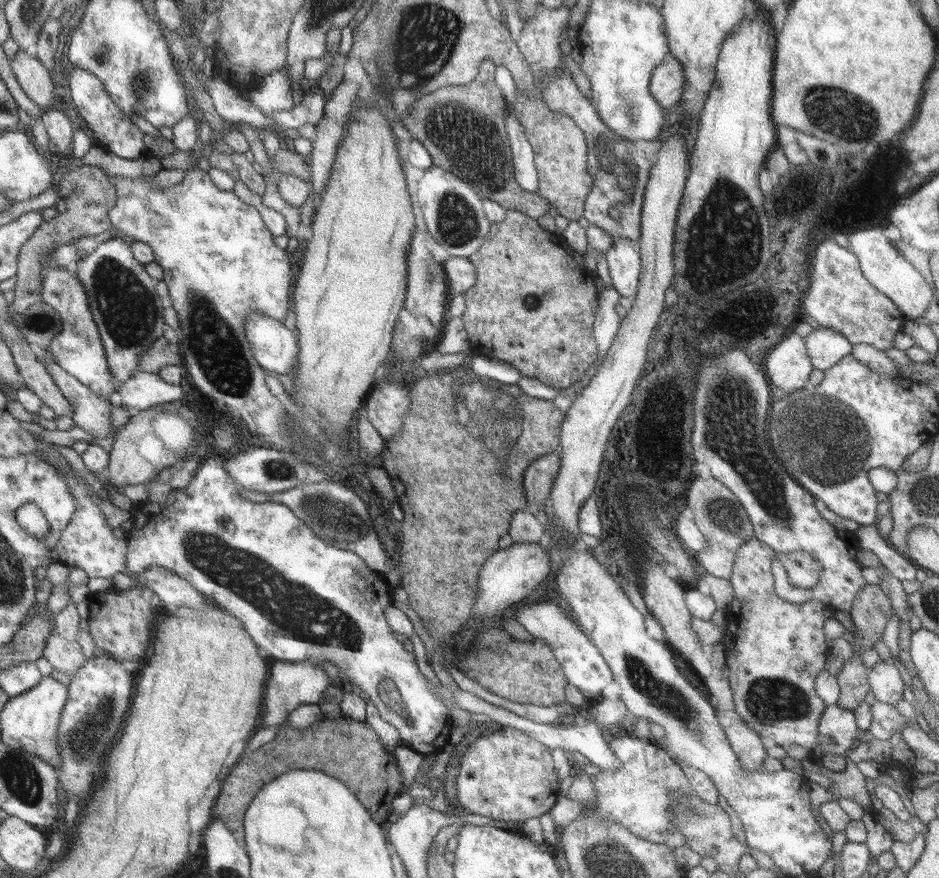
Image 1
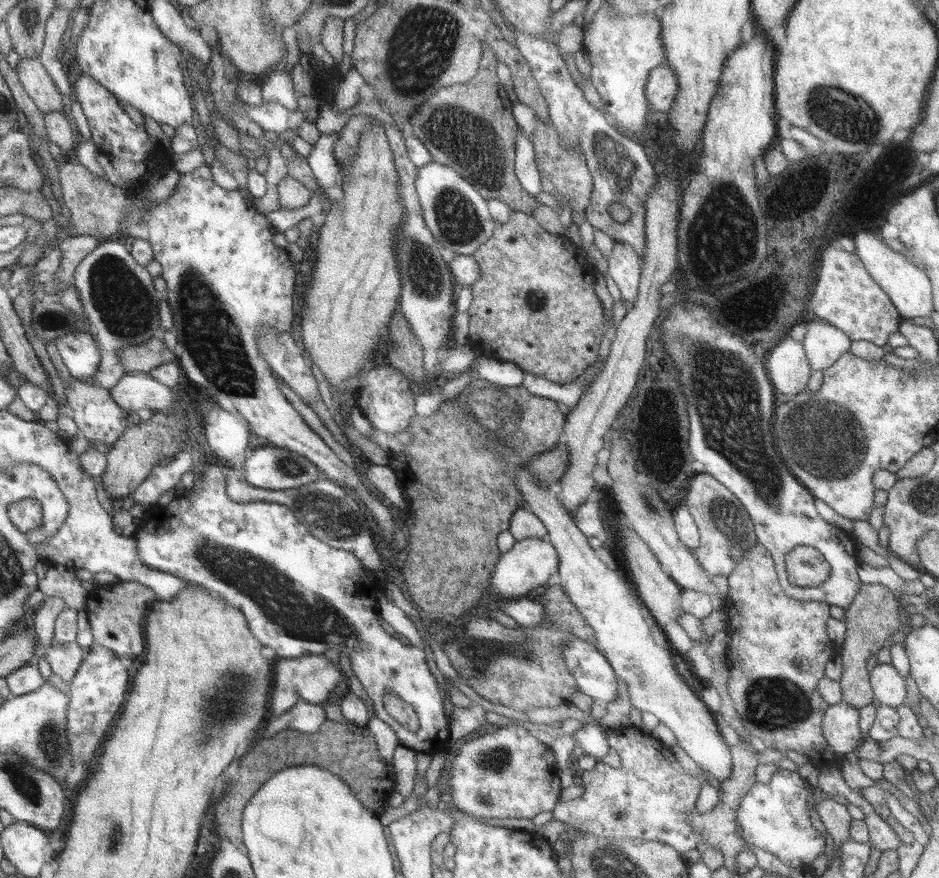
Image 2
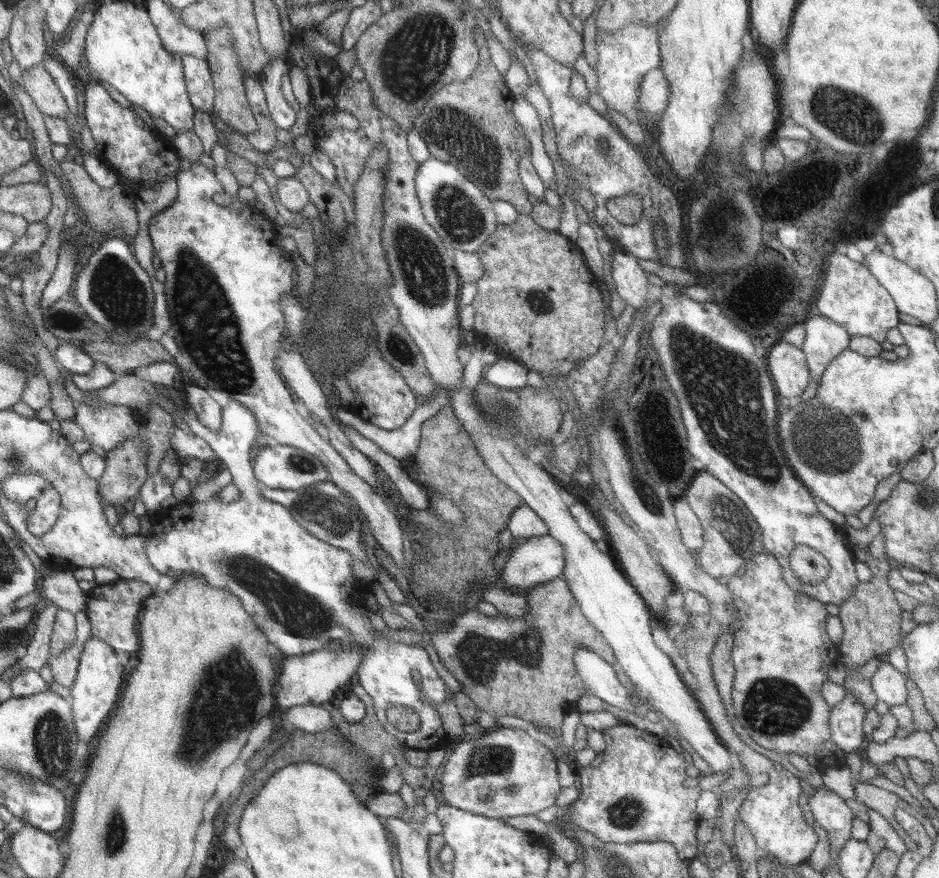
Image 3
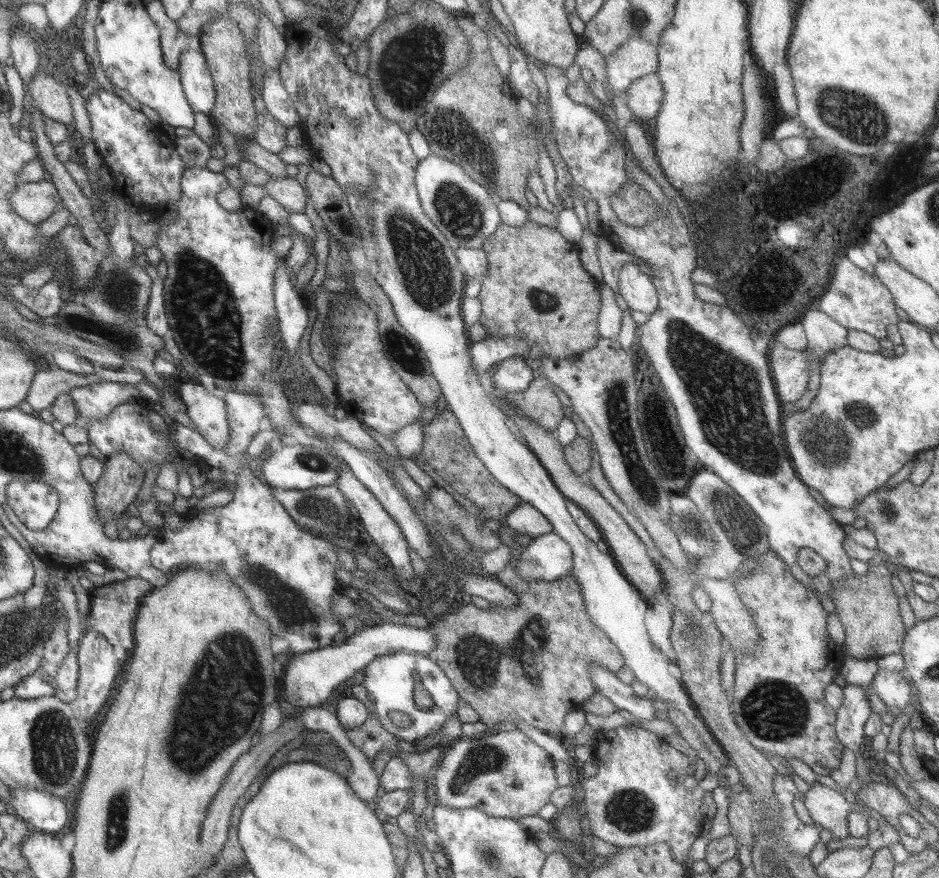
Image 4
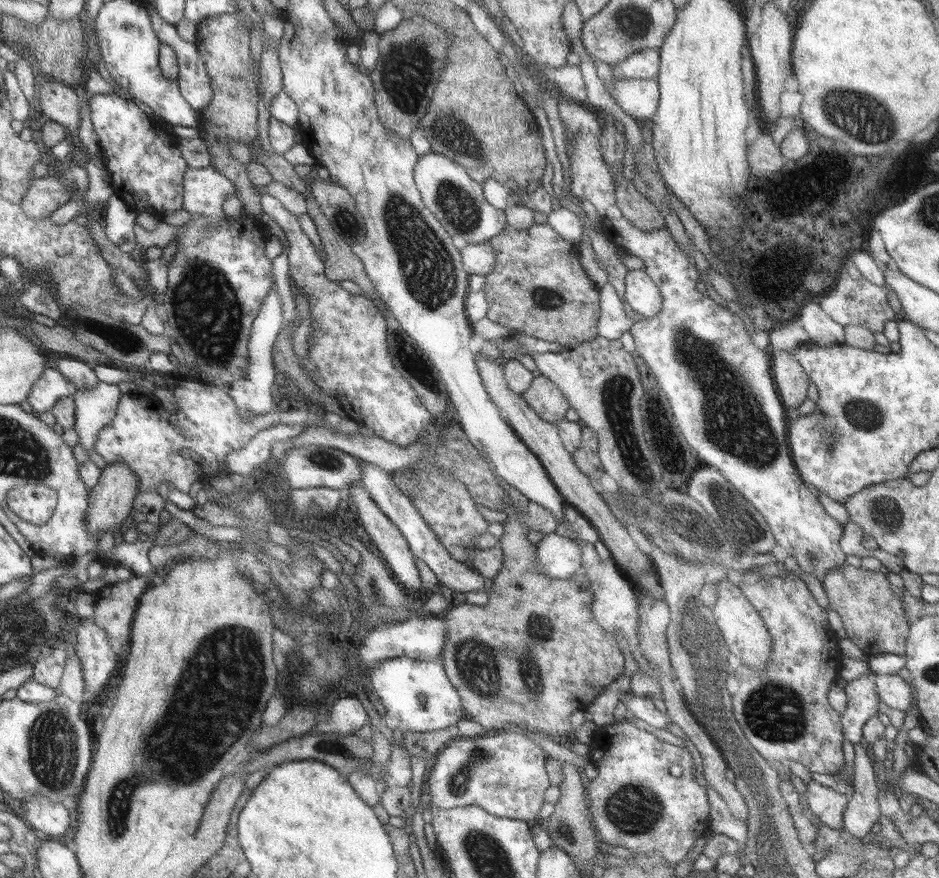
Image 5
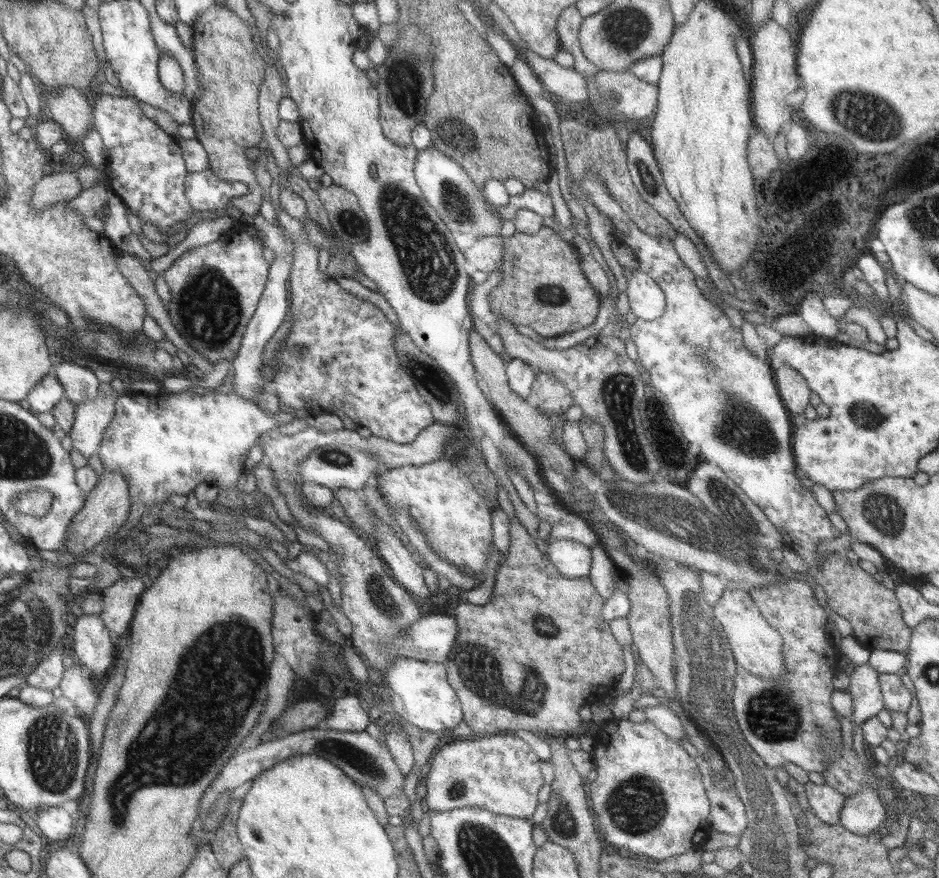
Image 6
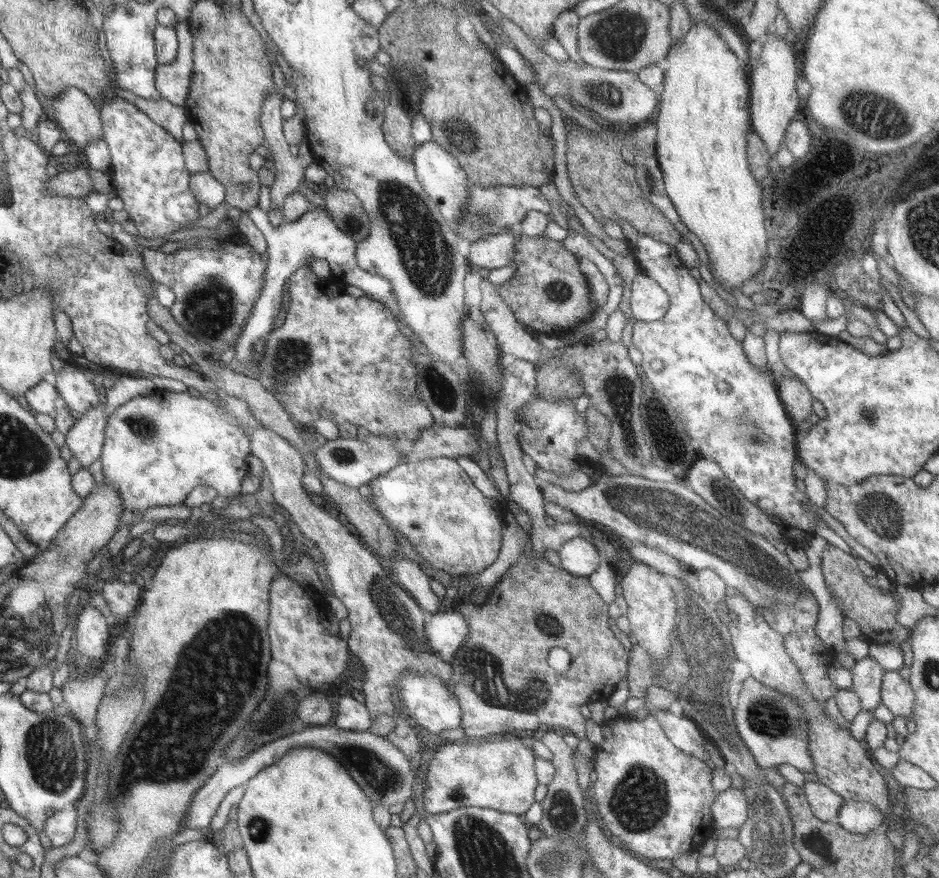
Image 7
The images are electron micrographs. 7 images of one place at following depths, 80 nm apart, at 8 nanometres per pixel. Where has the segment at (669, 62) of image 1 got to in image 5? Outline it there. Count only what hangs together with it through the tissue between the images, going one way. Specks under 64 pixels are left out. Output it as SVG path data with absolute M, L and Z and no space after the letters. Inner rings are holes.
M612 79L611 99L626 117L652 119L659 107L659 84L656 79Z

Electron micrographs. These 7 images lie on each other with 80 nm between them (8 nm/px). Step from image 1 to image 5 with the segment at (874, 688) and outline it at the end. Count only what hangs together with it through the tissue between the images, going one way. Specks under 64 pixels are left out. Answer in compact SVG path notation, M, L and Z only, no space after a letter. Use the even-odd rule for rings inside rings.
M875 674L871 678L877 688L879 699L890 708L907 712L911 706L910 685L899 675Z

